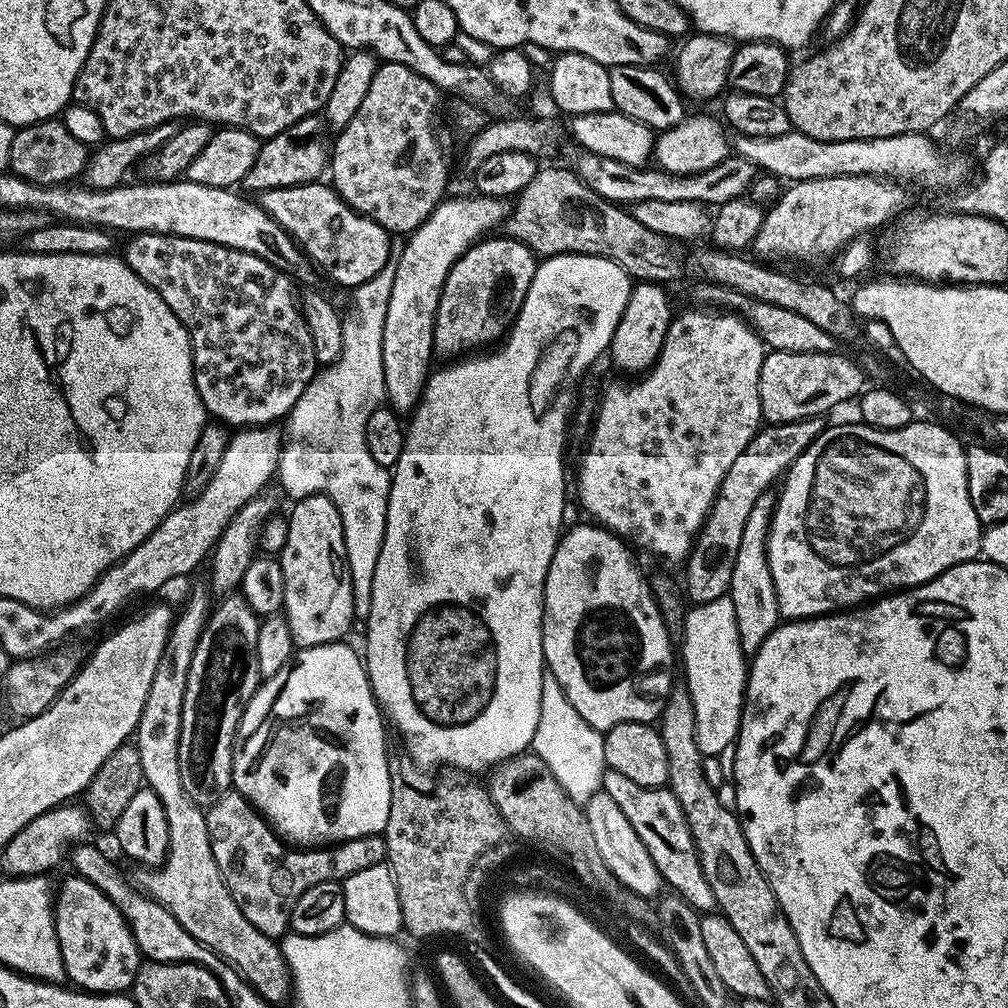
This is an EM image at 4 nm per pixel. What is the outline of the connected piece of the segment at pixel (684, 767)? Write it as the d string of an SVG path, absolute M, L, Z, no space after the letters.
M673 687L668 696L668 701L664 707L664 713L658 721L660 737L666 746L668 754L668 783L674 798L682 806L682 814L688 823L690 834L693 835L693 842L696 843L696 851L700 855L701 868L704 871L706 882L710 884L716 899L716 908L722 913L728 924L738 932L742 941L750 950L758 964L758 969L765 976L771 995L776 995L776 1000L780 1004L825 1004L829 1003L828 995L822 990L818 978L810 970L806 958L802 954L802 946L770 886L770 882L765 878L764 871L758 866L750 846L746 842L746 834L740 825L740 818L731 807L728 808L720 801L720 796L715 787L706 780L703 773L704 757L698 750L696 741L696 719L694 718L694 702L688 693L687 687Z

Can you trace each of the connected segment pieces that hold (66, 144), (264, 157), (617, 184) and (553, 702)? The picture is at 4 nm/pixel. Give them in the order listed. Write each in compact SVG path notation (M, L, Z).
M63 119L39 120L37 124L25 124L15 129L8 168L11 175L21 176L31 184L64 186L85 171L89 155L89 149L66 130Z
M319 115L304 116L294 126L277 136L267 137L258 150L258 158L254 158L254 166L250 173L253 193L259 194L275 188L293 188L299 184L310 184L325 175L330 164L330 136L324 133L325 121Z
M566 140L560 146L561 163L573 169L576 175L592 192L598 193L604 200L610 200L619 204L635 204L638 202L648 202L650 199L660 201L694 201L705 206L719 206L734 198L741 197L744 191L758 175L758 168L744 157L735 154L729 154L725 160L718 162L712 168L708 168L705 172L695 172L690 176L678 176L671 172L665 172L661 168L636 168L629 164L618 162L616 159L604 158L593 152L585 152L575 141Z
M550 674L545 675L542 682L542 706L538 718L538 730L532 739L531 751L540 756L542 762L550 768L550 774L561 784L562 790L568 793L577 802L587 802L593 792L598 788L598 772L596 776L596 763L599 765L604 751L604 732L598 728L592 728L574 710L572 703L566 698L562 686Z

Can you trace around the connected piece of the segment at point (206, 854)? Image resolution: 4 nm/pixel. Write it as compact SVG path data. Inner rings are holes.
M204 582L194 585L184 609L173 619L172 630L168 633L162 658L158 658L158 670L154 670L154 682L150 682L146 706L134 733L134 743L140 749L147 787L152 788L161 799L169 824L167 856L159 867L144 870L138 884L147 895L170 910L170 914L178 918L178 922L194 939L227 958L263 1000L276 1006L290 996L290 973L284 962L281 945L273 937L262 934L248 921L246 914L238 910L238 902L234 902L230 890L224 885L218 862L214 862L205 813L186 794L178 766L182 702L186 698L190 662L198 646L198 638L208 621L208 600L209 585Z

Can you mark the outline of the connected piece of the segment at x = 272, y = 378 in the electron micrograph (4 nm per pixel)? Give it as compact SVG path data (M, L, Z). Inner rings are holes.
M142 232L129 240L132 241L122 251L124 263L157 292L162 302L174 310L182 326L186 326L192 343L192 377L205 413L236 430L283 421L318 371L314 342L291 278L275 272L252 250L228 248L198 238L167 236L164 232Z

